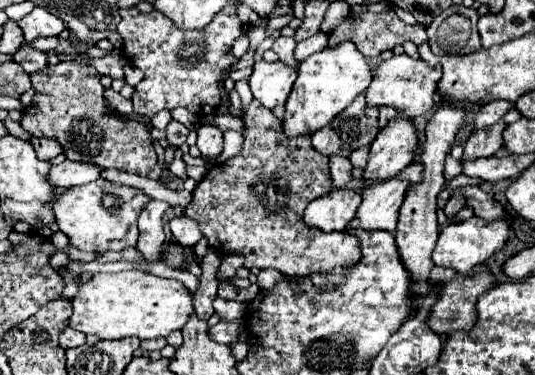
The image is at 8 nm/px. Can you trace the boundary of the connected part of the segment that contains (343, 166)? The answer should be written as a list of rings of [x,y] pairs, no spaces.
[[[331,156],[329,158],[329,172],[331,172],[331,188],[339,190],[343,186],[347,186],[353,178],[351,178],[351,162],[349,158],[343,156]]]

